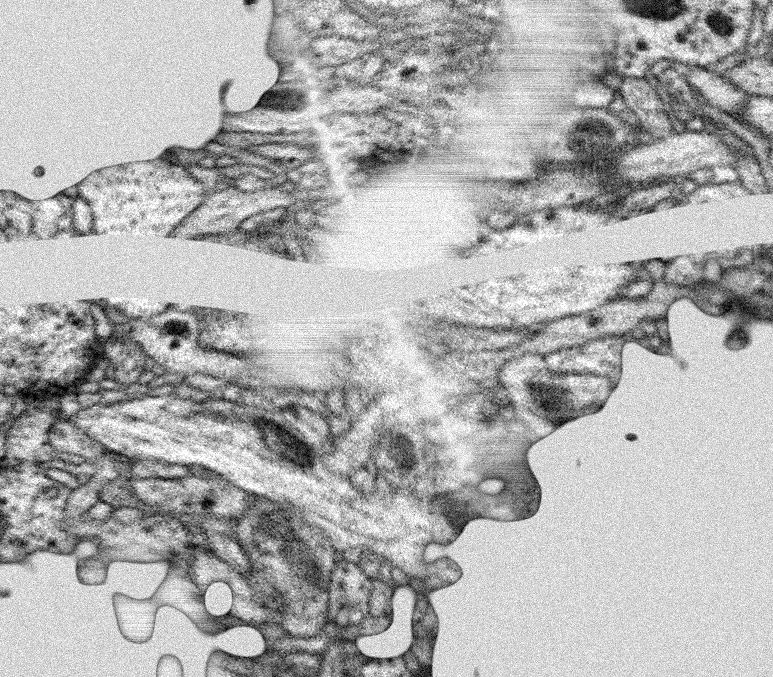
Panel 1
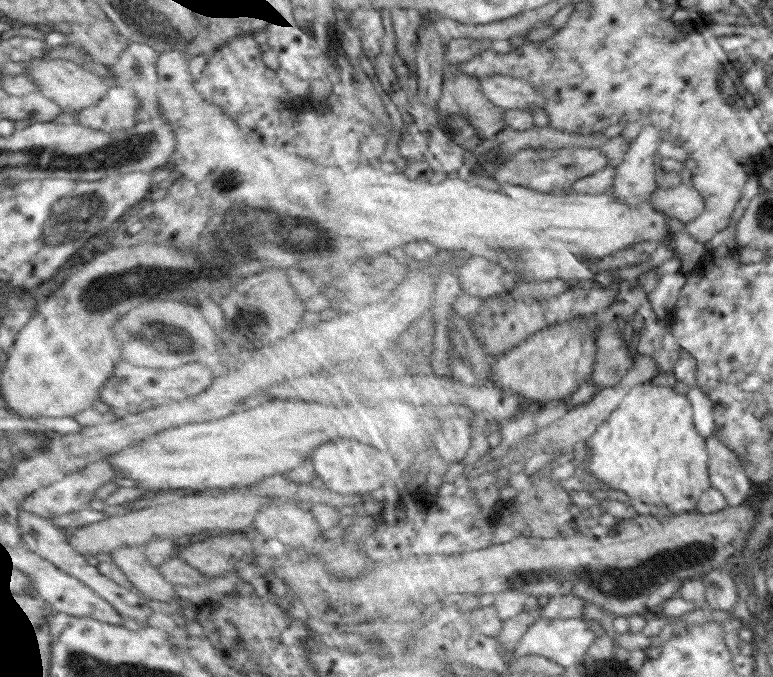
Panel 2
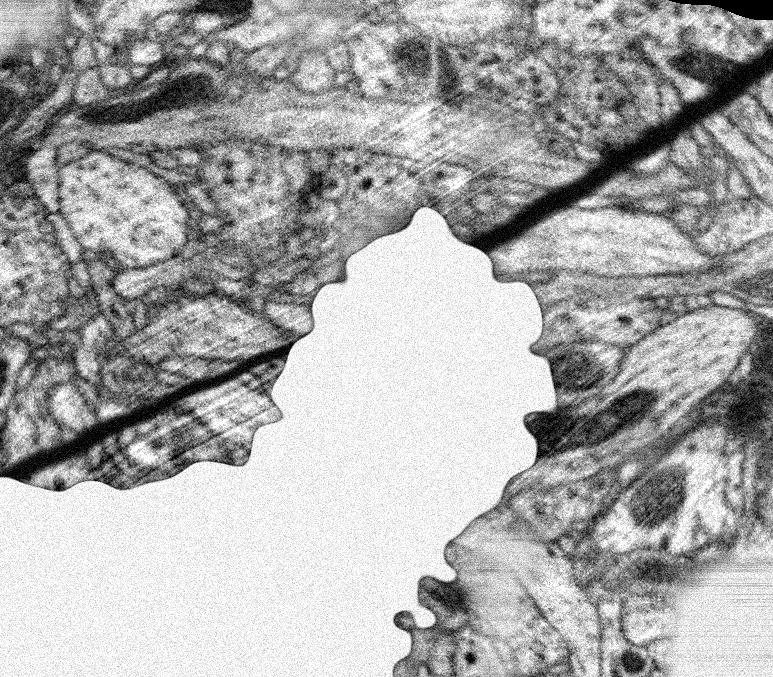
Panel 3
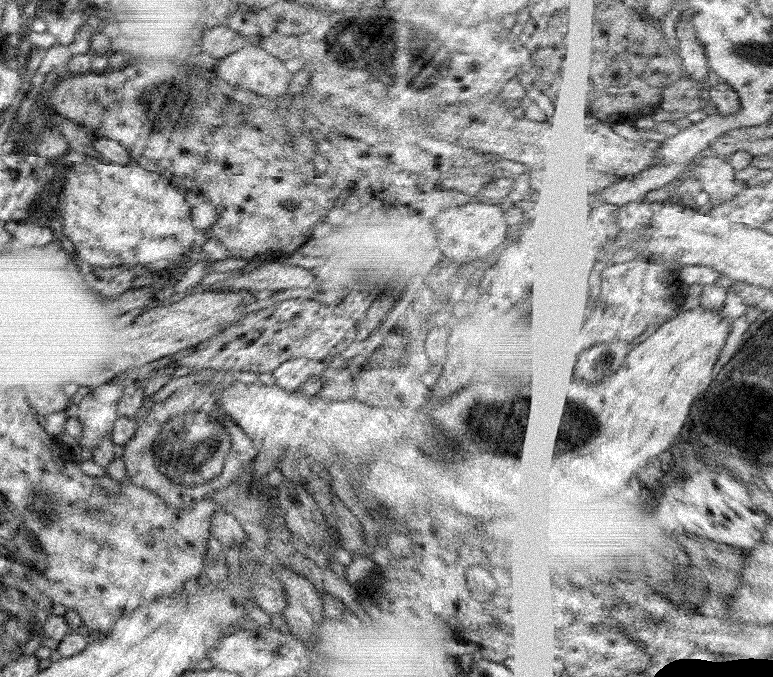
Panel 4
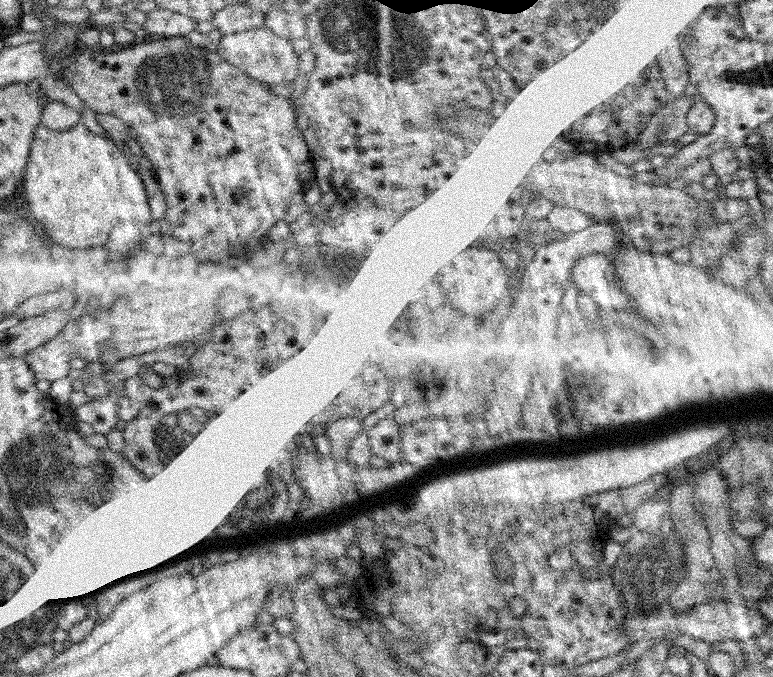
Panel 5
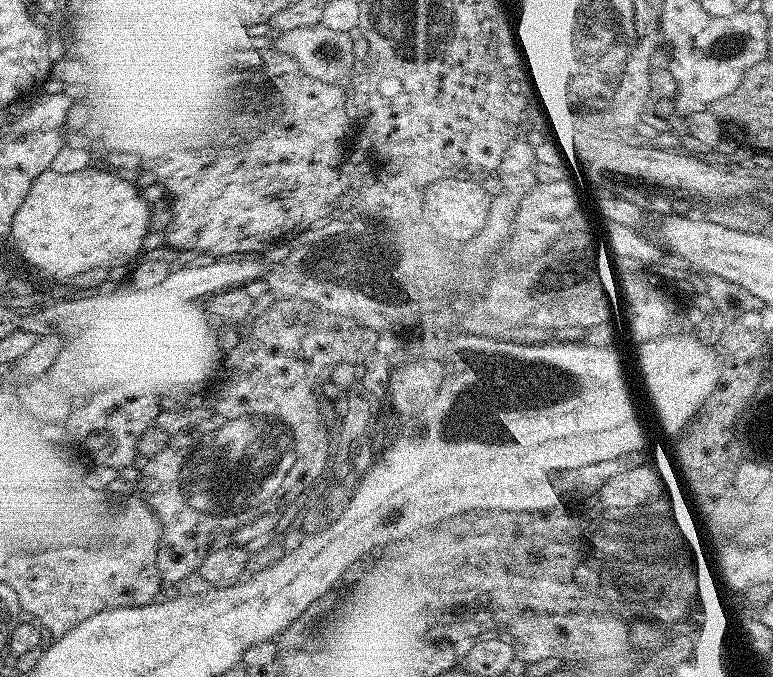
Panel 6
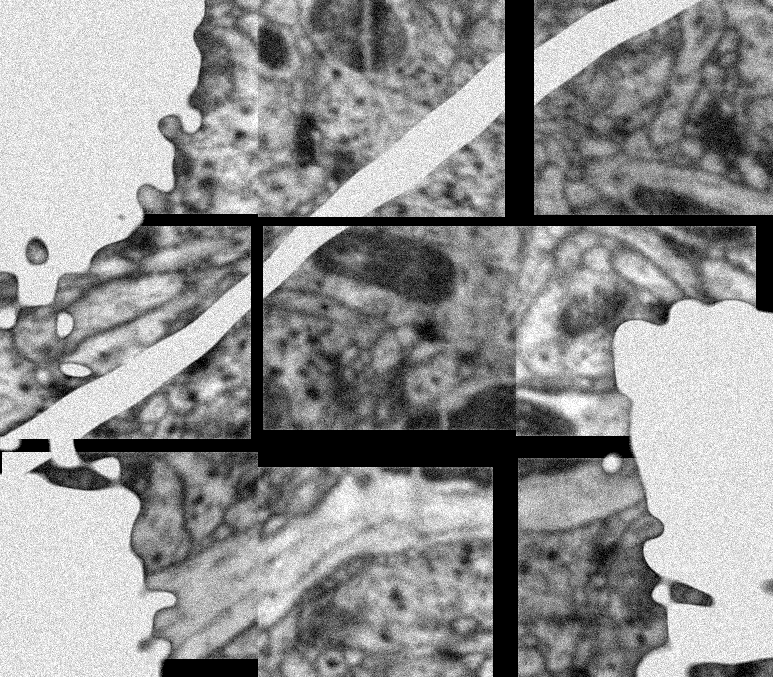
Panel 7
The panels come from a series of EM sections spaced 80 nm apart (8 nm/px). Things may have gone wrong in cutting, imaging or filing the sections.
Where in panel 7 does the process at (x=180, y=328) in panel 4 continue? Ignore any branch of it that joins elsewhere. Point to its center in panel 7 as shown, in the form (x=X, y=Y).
(x=112, y=305)

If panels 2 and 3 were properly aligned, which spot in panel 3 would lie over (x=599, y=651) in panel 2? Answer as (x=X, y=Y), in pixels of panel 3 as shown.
(x=227, y=18)

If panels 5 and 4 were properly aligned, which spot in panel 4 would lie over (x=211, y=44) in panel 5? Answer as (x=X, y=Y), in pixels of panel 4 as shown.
(x=203, y=64)

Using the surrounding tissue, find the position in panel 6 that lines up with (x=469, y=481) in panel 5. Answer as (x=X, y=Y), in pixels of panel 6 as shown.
(x=449, y=487)

